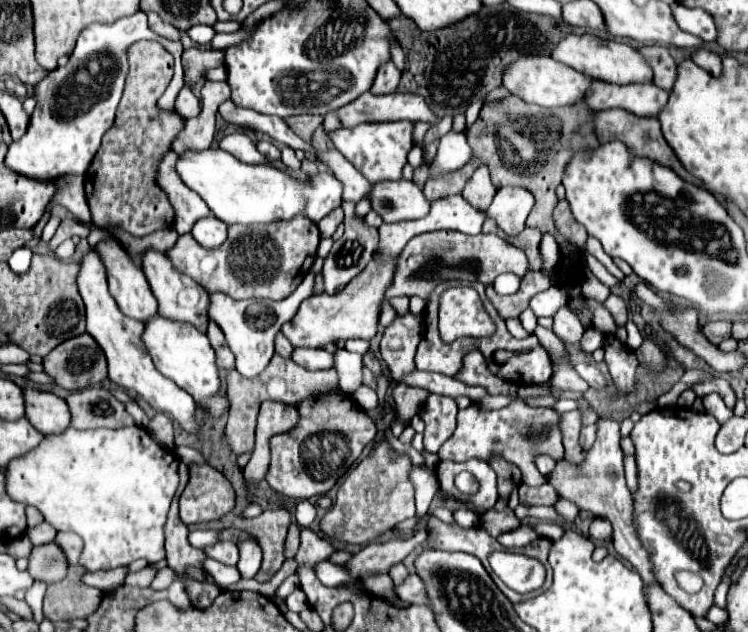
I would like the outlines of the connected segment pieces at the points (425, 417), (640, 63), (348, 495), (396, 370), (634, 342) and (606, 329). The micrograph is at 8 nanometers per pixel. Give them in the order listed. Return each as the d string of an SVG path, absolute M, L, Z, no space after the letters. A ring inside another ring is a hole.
M429 394L419 416L425 422L425 452L439 454L441 446L455 432L457 418L457 402L449 396Z
M569 34L555 46L553 58L557 62L563 62L563 64L575 68L577 72L583 72L585 76L589 76L593 80L601 80L601 82L609 82L609 84L637 84L637 82L641 84L641 82L653 80L653 68L649 68L649 62L641 56L639 50L635 50L629 44L601 40L591 34L583 34L583 36Z
M389 442L377 444L377 448L363 458L341 484L333 508L329 508L319 522L321 532L345 544L367 544L393 530L399 522L411 518L415 514L411 468L411 458L405 452L395 450Z
M397 316L397 320L385 330L381 340L381 358L387 362L393 380L399 382L405 372L415 368L413 356L417 344L423 336L423 318L421 316Z
M627 322L627 334L629 334L629 338L627 338L627 344L629 344L629 348L637 348L641 342L643 342L643 336L641 336L641 332L639 332L639 328L635 326L635 322Z
M585 300L585 304L593 310L593 314L595 314L595 328L597 330L601 330L603 334L615 334L617 332L617 326L615 326L615 322L613 322L613 318L611 318L611 314L609 312L605 312L605 308L599 304L599 302L593 302L593 300Z

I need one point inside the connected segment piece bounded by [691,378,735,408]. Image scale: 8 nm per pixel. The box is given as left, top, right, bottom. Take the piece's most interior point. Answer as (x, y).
(718, 385)

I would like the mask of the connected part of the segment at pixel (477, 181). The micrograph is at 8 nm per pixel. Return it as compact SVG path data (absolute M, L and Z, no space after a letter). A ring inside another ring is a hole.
M479 166L479 168L475 170L475 174L471 176L471 180L467 182L467 186L465 186L465 190L463 190L463 196L465 196L469 202L473 202L477 208L485 210L485 208L491 204L495 192L497 192L497 188L495 188L493 182L491 182L489 170L487 170L485 166Z

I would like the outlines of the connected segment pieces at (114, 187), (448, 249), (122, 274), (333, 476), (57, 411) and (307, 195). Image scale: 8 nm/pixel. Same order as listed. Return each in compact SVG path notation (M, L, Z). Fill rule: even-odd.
M139 40L129 46L127 60L129 76L117 118L113 128L103 136L101 148L85 174L85 194L95 226L121 228L141 238L157 230L167 230L175 222L175 210L157 184L157 168L165 152L171 150L185 118L181 118L177 110L161 110L157 106L157 100L173 76L173 56L159 42Z
M439 230L439 232L427 232L411 238L403 252L397 258L397 270L393 284L387 292L387 296L419 296L425 302L429 302L431 292L437 284L453 280L465 280L463 276L477 278L477 282L489 286L493 284L495 276L503 272L513 272L525 276L527 272L527 256L523 250L507 244L503 238L495 234L477 234L469 236L463 232L453 230Z
M101 242L95 250L101 260L105 260L105 268L107 268L107 280L109 280L109 292L115 298L119 310L139 322L149 322L153 316L157 316L157 300L147 284L147 278L143 274L143 270L139 266L135 266L129 258L129 254L117 244L117 242Z
M319 396L303 400L297 406L301 420L287 432L271 438L269 486L287 498L311 498L327 494L345 470L361 456L363 448L375 440L377 426L351 398Z
M33 388L25 390L25 416L45 436L61 434L71 424L71 412L63 398Z
M203 150L203 152L185 152L181 154L181 160L177 162L177 174L185 184L189 184L191 190L195 190L211 208L213 216L221 222L229 224L271 224L277 220L293 220L293 216L303 214L305 218L319 222L323 216L327 216L333 208L341 206L341 194L343 184L331 174L331 172L313 172L307 174L307 182L297 180L291 172L283 172L281 168L275 168L271 164L245 164L233 158L225 150Z

